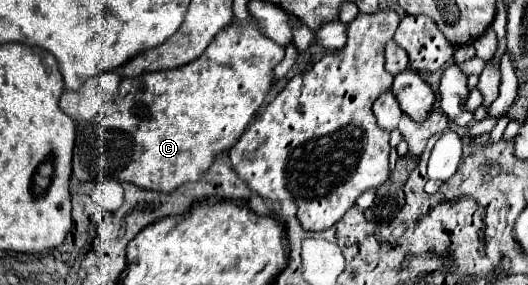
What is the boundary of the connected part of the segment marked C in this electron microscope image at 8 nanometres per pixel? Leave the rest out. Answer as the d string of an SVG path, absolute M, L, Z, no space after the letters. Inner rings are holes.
M251 17L245 25L233 23L223 29L215 41L211 41L209 49L189 65L123 79L117 97L105 101L105 109L91 123L77 125L75 153L83 169L95 183L103 179L129 181L161 193L169 193L187 181L199 181L211 167L215 155L231 149L245 127L255 119L255 113L273 85L273 67L283 57L285 49L261 35L255 17Z

